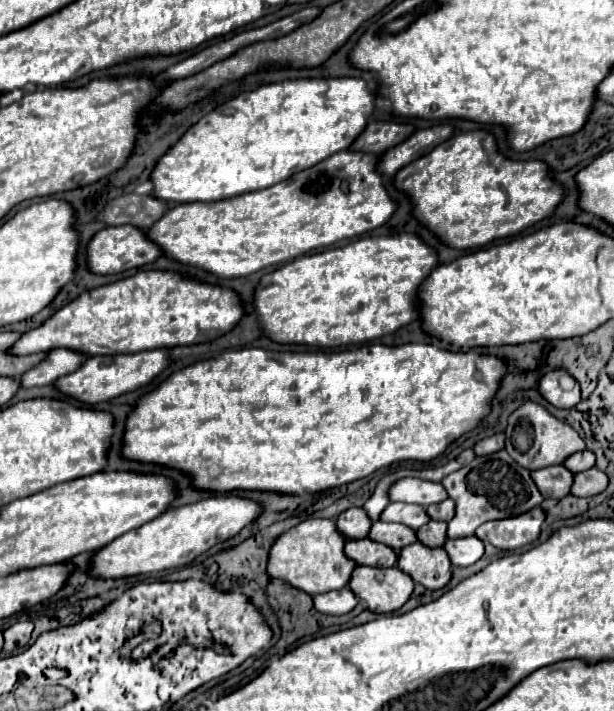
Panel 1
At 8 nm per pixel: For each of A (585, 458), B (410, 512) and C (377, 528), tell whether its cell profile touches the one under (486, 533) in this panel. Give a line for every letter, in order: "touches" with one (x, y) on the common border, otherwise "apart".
A: apart
B: apart
C: apart

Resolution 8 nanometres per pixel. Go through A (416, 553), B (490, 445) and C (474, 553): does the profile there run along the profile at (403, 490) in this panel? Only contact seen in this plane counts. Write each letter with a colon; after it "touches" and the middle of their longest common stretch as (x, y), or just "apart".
A: apart
B: apart
C: apart

